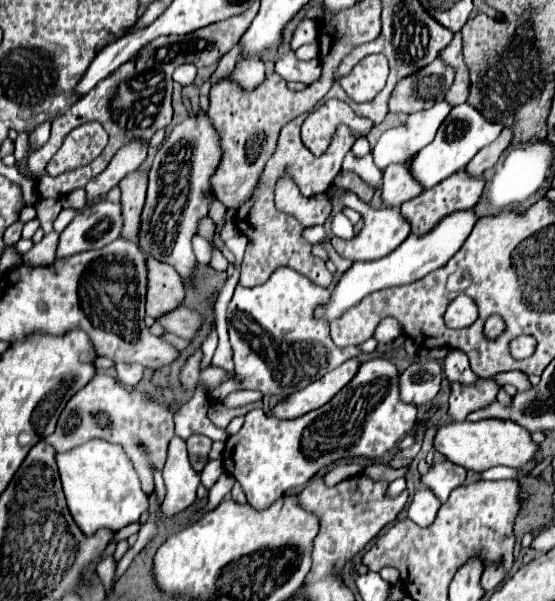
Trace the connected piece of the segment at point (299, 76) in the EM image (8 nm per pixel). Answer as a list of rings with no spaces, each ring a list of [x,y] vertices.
[[[288,52],[284,56],[280,56],[274,62],[274,70],[276,74],[280,74],[286,82],[304,82],[304,84],[312,84],[314,80],[320,78],[320,60],[298,60],[294,56],[294,52]]]

